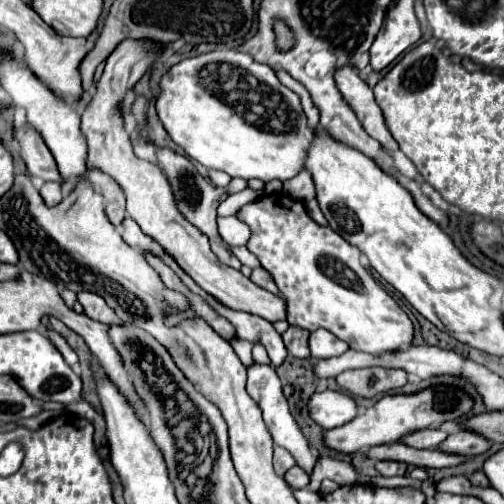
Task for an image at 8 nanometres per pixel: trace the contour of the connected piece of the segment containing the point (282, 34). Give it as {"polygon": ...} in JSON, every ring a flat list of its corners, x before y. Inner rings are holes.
{"polygon":[[274,20,274,34,278,50,290,50,294,46,294,34,282,20]]}

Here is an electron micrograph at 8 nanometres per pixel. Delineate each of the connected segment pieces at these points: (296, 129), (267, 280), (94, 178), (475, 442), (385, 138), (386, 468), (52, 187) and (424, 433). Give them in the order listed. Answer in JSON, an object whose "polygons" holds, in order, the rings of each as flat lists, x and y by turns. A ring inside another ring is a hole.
{"polygons":[[[214,50,194,58,186,58,172,66,160,82,162,94,158,96,156,110,170,134,170,138,186,150,190,158,206,166,208,170,222,170,232,178,258,178,264,184,270,180,286,182,304,170,308,146,306,114,302,112,300,98,280,84,274,70,256,62,250,54,238,50]],[[256,268,250,276,250,280,256,284,256,286,274,286,274,278,264,270,264,268]],[[90,170,88,172,90,182,94,182,94,186,102,192,104,196,104,204,106,204,106,216,114,226,120,226,122,220,126,218,126,202,124,202,124,192,120,190,118,182,104,176,104,172,98,170]],[[460,430,456,434,450,434,438,450,448,452,448,454,458,454,458,456,478,456,490,450,490,442,486,438,480,438,472,434,470,430]],[[350,66,336,68,334,82,336,82,336,88,342,94,344,102,354,110,362,128,374,140,378,140,386,150,390,150,390,152,398,150,396,140,392,138,392,134,388,132,388,128,384,124,384,116,374,100,372,88,364,80,360,80,358,74,354,74]],[[376,462,376,470,382,476,404,476,406,464,402,462]],[[46,182,46,184,40,188,40,196,44,198,44,202,46,202,48,206,56,206,56,204,62,202,64,190,62,190,62,186,56,184,56,182]],[[420,430,416,434,408,434,408,438,400,438,406,446,416,446,416,448,436,448,448,434,440,430]]]}

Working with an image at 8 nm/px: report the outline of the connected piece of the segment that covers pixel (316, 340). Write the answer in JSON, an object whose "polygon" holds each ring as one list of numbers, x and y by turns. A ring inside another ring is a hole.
{"polygon":[[320,328,314,330,308,338,308,346,310,346,310,356,312,358,332,358,332,356,340,356,348,350,348,344,340,338,336,338,332,332]]}

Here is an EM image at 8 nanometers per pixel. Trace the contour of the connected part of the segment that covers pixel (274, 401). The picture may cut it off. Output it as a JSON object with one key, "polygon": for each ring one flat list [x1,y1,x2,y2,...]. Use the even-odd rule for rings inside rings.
{"polygon":[[254,362,252,366,248,366,246,392,248,392,248,394,252,396,252,400,256,400,258,406,262,408,264,422,266,422,266,426,268,426,272,438,274,438,274,444,286,448,286,450,294,456,296,464,298,464,306,474,312,474,314,464,316,464,316,456,308,450,308,442,306,442,306,438,302,436,300,428,296,426,296,422,294,422,294,418,292,418,292,414,290,414,290,410,288,410,288,402,286,402,286,398,284,398,284,394,282,394,282,386,280,386,280,378,276,376,276,370,274,370,272,366,268,366,268,364,256,364,256,362]]}

